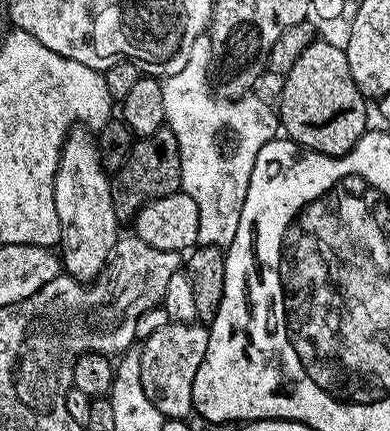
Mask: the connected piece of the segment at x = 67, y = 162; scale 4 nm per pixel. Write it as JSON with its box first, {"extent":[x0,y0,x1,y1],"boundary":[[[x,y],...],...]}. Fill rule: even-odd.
{"extent":[54,125,121,281],"boundary":[[[77,125],[68,132],[68,139],[58,161],[58,169],[54,177],[54,209],[58,209],[58,225],[60,226],[60,241],[58,254],[63,270],[77,281],[97,279],[108,259],[117,239],[121,238],[121,220],[117,219],[112,204],[112,179],[109,172],[100,163],[100,154],[96,148],[96,136],[83,125]]]}

